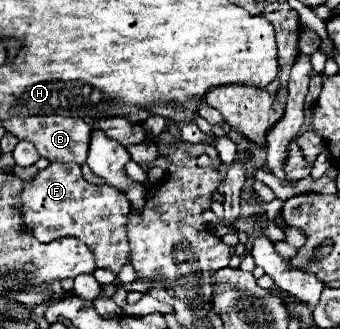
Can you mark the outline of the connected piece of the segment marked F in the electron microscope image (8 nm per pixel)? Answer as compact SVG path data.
M50 164L30 180L24 180L20 192L22 218L26 230L40 242L50 242L62 236L74 236L82 240L94 254L96 266L112 270L114 274L128 262L128 216L130 202L114 186L94 186L82 178L76 164Z

